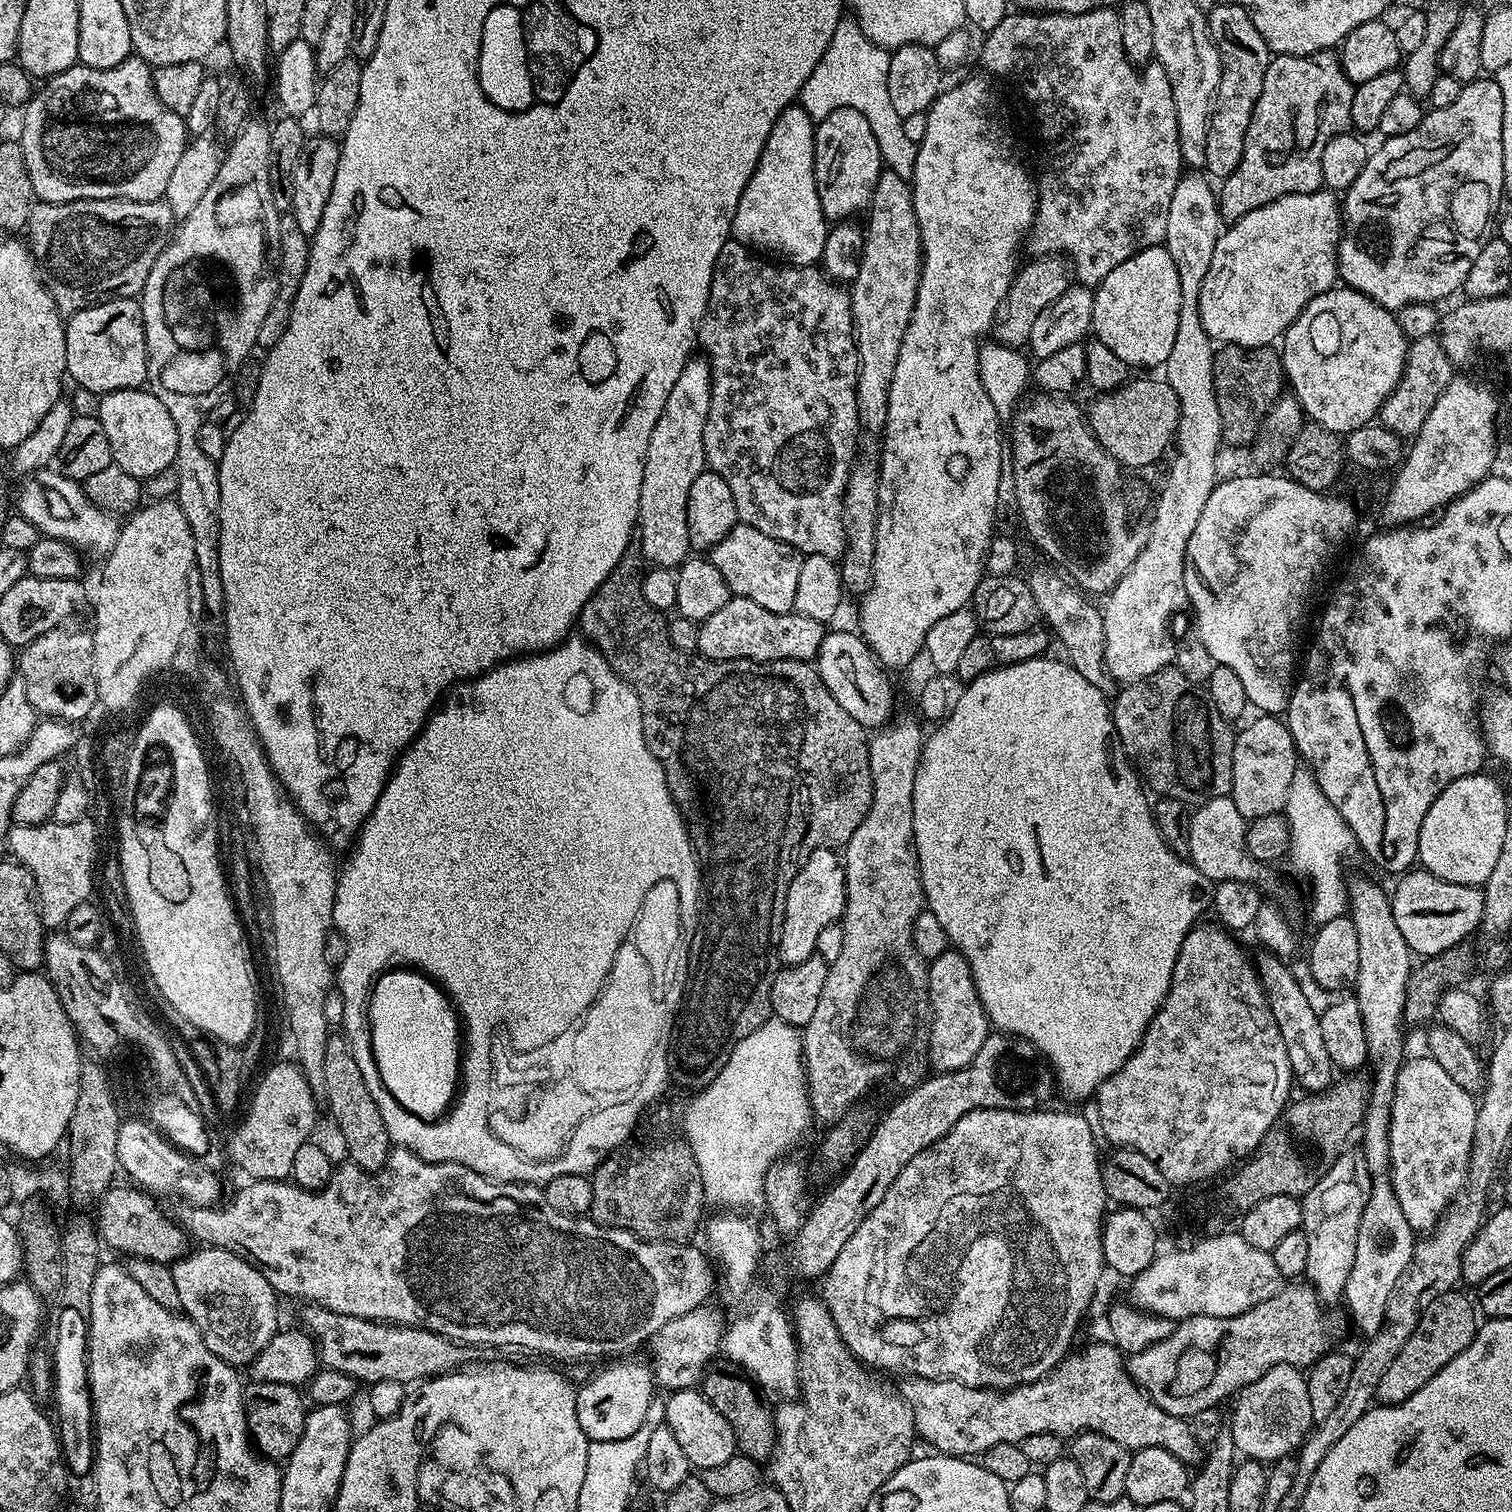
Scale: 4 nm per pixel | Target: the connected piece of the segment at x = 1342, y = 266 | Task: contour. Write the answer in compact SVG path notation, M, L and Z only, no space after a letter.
M1477 78L1472 80L1468 84L1464 85L1462 94L1458 94L1458 99L1454 101L1454 106L1442 106L1441 108L1432 108L1431 110L1425 111L1422 122L1414 130L1410 130L1410 134L1402 134L1401 136L1389 136L1383 141L1384 145L1380 149L1373 151L1369 155L1366 166L1362 166L1362 174L1358 174L1358 178L1354 178L1354 182L1349 188L1343 193L1342 196L1342 216L1346 223L1343 225L1340 238L1340 251L1338 253L1338 276L1341 281L1347 287L1358 290L1362 294L1366 294L1374 302L1378 302L1384 308L1391 308L1393 310L1399 310L1410 306L1411 304L1431 304L1435 305L1436 300L1444 300L1447 296L1452 296L1455 292L1459 293L1463 289L1464 283L1466 282L1466 274L1470 274L1470 266L1474 266L1474 258L1478 258L1478 254L1482 251L1482 246L1490 238L1491 230L1493 231L1494 217L1497 215L1496 207L1500 200L1505 195L1504 191L1504 167L1502 166L1502 90L1498 86L1498 82L1494 78Z

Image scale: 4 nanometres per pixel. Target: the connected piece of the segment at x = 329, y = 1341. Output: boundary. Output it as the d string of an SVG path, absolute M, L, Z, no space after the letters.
M319 1306L305 1308L308 1309L304 1312L303 1327L315 1343L319 1363L323 1367L338 1370L357 1382L389 1380L411 1386L412 1383L415 1385L433 1376L443 1376L445 1372L457 1371L471 1361L468 1359L471 1358L473 1349L469 1345L425 1328L354 1318L350 1314L338 1314Z

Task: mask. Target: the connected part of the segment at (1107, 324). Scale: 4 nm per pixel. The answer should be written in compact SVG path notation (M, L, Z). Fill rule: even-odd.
M1148 247L1116 266L1093 293L1092 332L1129 367L1161 367L1170 356L1181 316L1181 282L1168 248Z

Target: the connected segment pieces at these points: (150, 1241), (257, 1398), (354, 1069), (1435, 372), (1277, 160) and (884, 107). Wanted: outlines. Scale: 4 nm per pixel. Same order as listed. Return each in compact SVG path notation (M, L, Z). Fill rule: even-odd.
M113 1186L95 1205L95 1231L116 1252L125 1252L128 1258L153 1260L169 1266L176 1263L189 1251L190 1237L179 1223L174 1222L156 1204L151 1195L135 1187ZM100 1231L100 1232L99 1232ZM188 1248L188 1249L187 1249Z
M252 1382L244 1390L244 1413L248 1434L261 1456L273 1461L283 1461L298 1446L309 1409L304 1408L305 1397L295 1384L282 1382Z
M329 1035L326 1042L324 1096L328 1100L329 1110L332 1111L333 1122L340 1127L340 1136L344 1139L345 1150L348 1151L347 1159L367 1172L378 1171L394 1145L388 1138L382 1110L378 1110L378 1102L374 1102L374 1094L370 1094L370 1086L366 1086L366 1078L362 1078L362 1070L358 1070L358 1062L354 1062L352 1049L343 1035Z
M1433 334L1411 341L1408 345L1404 373L1398 386L1380 407L1379 423L1401 438L1415 437L1416 433L1422 430L1422 422L1430 418L1430 410L1434 410L1434 402L1442 398L1442 390L1450 386L1453 375L1453 362L1448 357L1448 351L1444 349L1444 345L1440 343L1439 335Z
M1335 51L1309 56L1273 55L1246 130L1242 162L1218 188L1221 221L1234 224L1250 210L1283 196L1321 191L1322 150L1326 150L1330 138L1352 128L1350 102L1354 102L1354 85Z
M841 18L834 30L834 38L830 38L830 46L826 54L814 66L814 74L806 78L805 89L811 88L856 88L854 107L866 122L870 122L870 130L874 130L874 138L878 138L880 159L885 169L897 172L905 178L911 177L916 161L918 145L906 138L902 131L902 118L890 106L890 93L886 91L886 74L890 74L890 52L880 48L862 32L855 18Z

